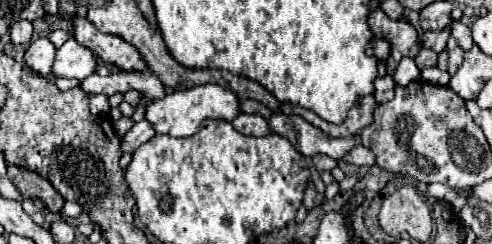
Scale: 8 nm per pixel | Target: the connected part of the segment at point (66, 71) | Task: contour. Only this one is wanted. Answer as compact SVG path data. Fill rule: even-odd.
M70 37L58 51L56 51L56 61L52 75L54 77L74 77L78 81L86 79L96 71L96 55L88 49L82 47Z

